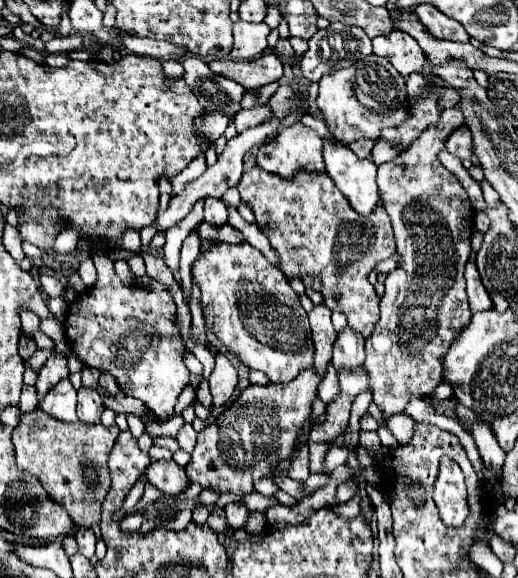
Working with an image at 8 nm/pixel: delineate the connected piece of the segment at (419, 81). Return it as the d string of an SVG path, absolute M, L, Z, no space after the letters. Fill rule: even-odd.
M411 74L407 78L407 92L409 106L413 108L411 118L399 128L385 128L383 132L383 140L403 146L409 146L429 124L435 124L441 118L441 110L437 108L437 92L425 82L425 76Z

